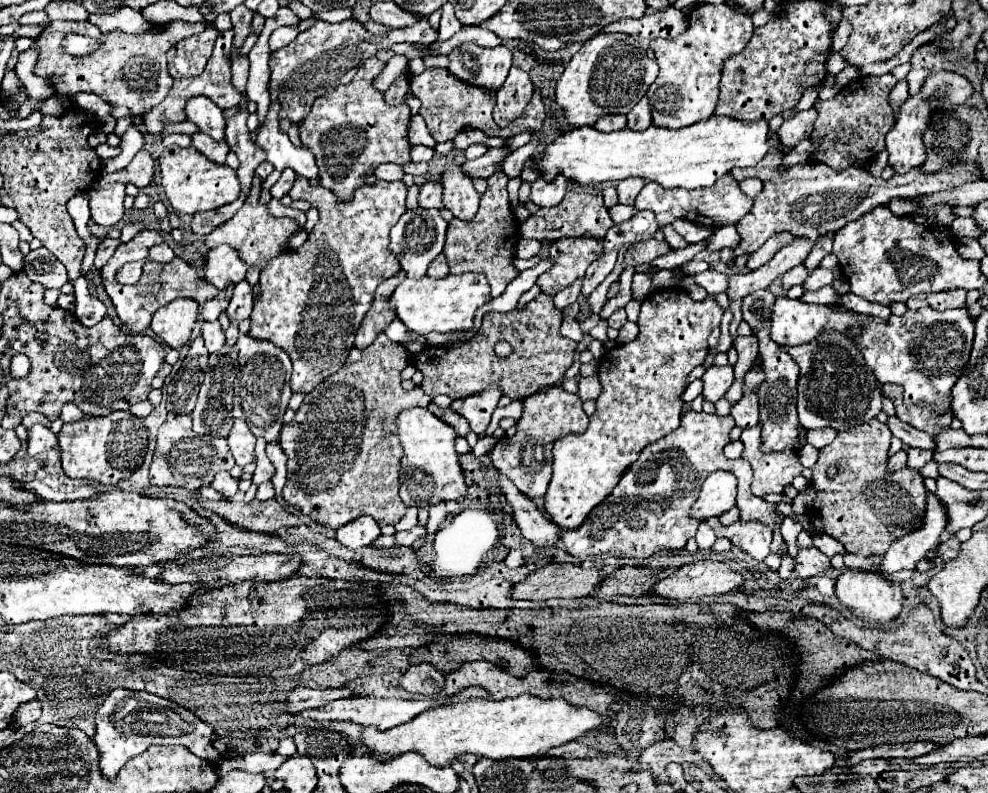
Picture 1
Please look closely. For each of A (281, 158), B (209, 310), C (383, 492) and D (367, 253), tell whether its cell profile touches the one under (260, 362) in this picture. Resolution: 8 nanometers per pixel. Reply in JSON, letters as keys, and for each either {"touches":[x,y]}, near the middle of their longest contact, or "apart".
{"A":"apart","B":"apart","C":{"touches":[280,433]},"D":{"touches":[283,351]}}

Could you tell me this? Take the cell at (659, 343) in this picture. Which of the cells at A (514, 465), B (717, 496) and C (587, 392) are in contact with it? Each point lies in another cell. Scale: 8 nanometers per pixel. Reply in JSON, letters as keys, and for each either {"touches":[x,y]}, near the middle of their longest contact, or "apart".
{"A":{"touches":[552,453]},"B":"apart","C":{"touches":[601,387]}}

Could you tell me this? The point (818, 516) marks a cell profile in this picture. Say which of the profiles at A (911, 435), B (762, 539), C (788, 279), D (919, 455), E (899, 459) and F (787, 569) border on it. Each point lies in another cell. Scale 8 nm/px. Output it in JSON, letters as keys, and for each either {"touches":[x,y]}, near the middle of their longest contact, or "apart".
{"A":{"touches":[890,429]},"B":"apart","C":"apart","D":{"touches":[912,469]},"E":{"touches":[894,471]},"F":"apart"}

